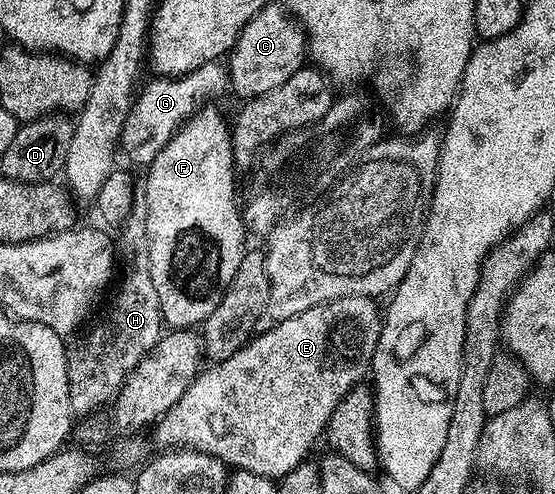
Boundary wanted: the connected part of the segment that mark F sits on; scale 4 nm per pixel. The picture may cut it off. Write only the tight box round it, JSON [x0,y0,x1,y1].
[142,105,246,329]

